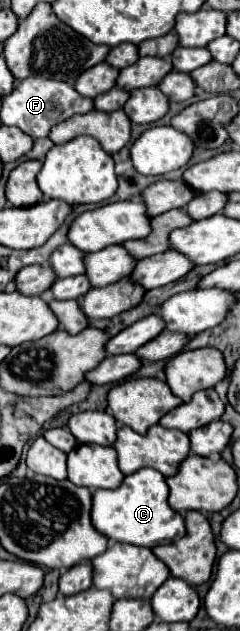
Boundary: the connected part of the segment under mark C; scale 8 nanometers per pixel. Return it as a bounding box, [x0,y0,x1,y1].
[93,468,185,548]

